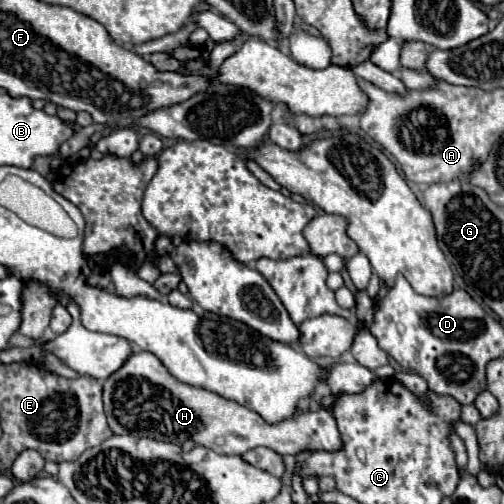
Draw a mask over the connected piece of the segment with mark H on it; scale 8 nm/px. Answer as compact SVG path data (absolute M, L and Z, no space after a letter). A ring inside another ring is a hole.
M133 352L125 364L103 382L103 410L113 434L131 434L175 444L193 438L197 444L219 454L245 454L257 446L267 446L285 456L301 450L337 450L341 442L335 418L331 418L331 412L325 408L317 412L301 410L295 418L273 426L233 400L179 382L151 352Z

